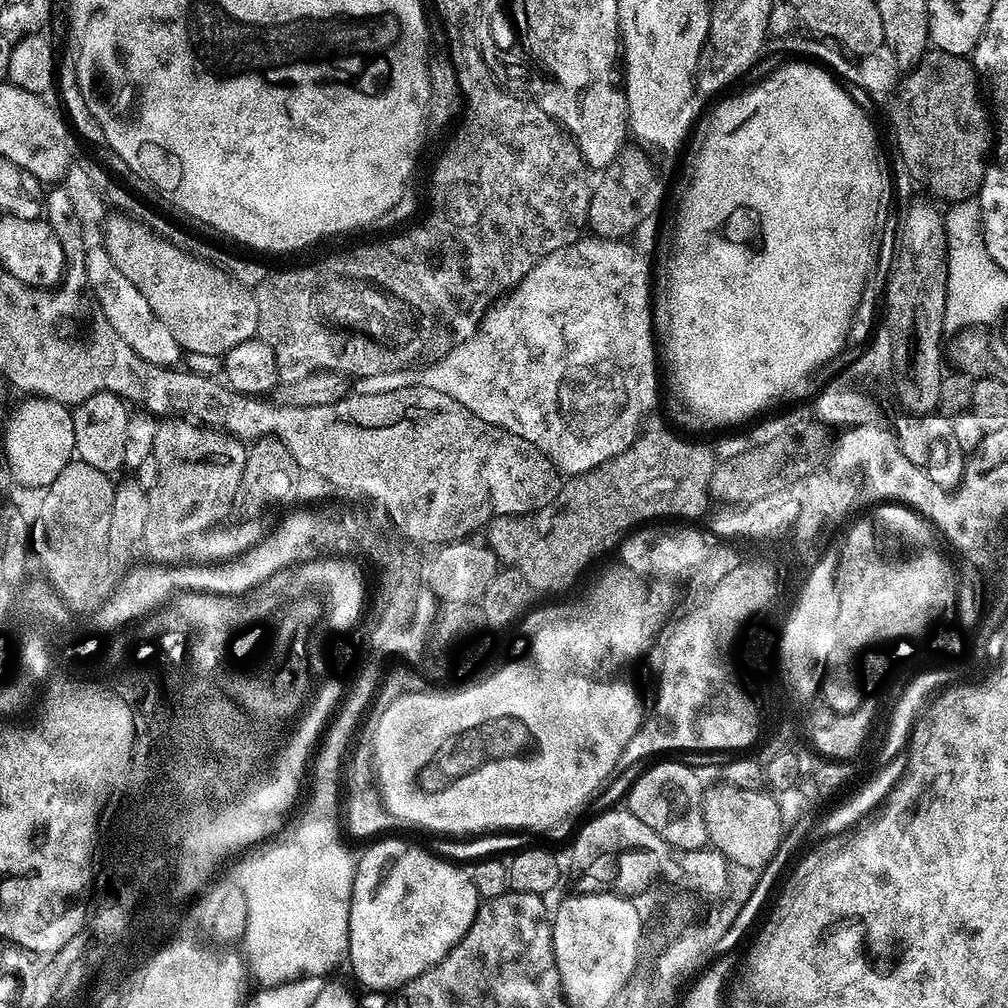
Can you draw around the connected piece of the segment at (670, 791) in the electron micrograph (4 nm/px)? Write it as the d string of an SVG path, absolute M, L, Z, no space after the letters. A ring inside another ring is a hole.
M664 758L660 761L661 764L656 764L653 768L648 768L641 771L636 777L636 780L633 781L631 787L627 791L626 795L626 807L629 812L634 814L634 818L638 818L638 822L646 822L646 826L650 826L650 830L654 830L654 834L658 834L666 843L669 844L673 850L679 850L680 852L686 851L694 851L696 849L703 849L705 845L708 844L708 831L706 830L706 818L704 817L704 793L705 789L703 787L700 788L700 780L696 777L696 772L691 768L688 764L679 764L676 760L666 760L670 758Z

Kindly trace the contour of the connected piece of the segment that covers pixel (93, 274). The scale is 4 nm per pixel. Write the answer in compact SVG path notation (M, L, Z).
M103 246L89 247L84 265L91 295L106 314L110 326L118 330L118 338L122 338L122 342L126 342L126 346L130 346L134 354L138 354L150 364L179 365L182 360L182 349L174 338L174 334L170 334L170 328L154 314L154 310L150 310L150 302L142 298L138 286L134 286L134 282L130 282L130 278L126 278L126 274L122 274L118 266L114 266L108 251Z

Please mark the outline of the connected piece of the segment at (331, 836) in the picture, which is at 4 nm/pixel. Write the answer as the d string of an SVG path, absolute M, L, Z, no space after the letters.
M308 824L308 828L297 828L292 840L280 840L276 838L276 848L268 848L264 856L256 856L256 860L248 859L248 864L244 864L244 886L238 890L242 894L248 895L249 905L249 926L248 926L248 947L252 954L252 967L250 976L261 989L276 987L291 980L301 979L304 976L327 977L331 968L336 968L345 959L348 950L348 919L350 918L350 902L352 901L352 887L354 886L354 874L356 873L357 853L351 852L344 845L342 828L332 828L332 824Z

